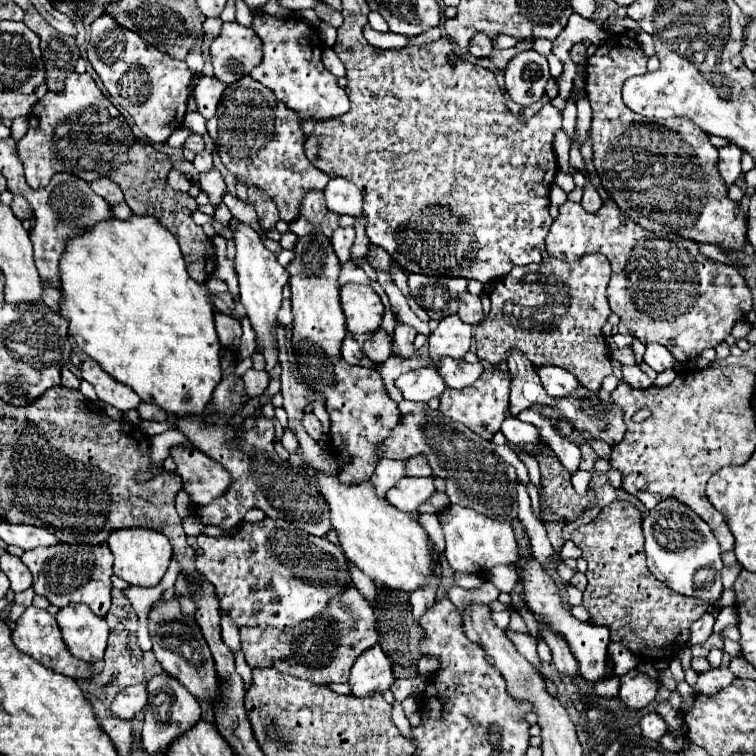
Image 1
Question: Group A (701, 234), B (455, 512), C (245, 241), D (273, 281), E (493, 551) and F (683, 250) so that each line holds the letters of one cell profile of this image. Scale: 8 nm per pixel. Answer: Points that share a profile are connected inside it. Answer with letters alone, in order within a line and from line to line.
A
B E
C D
F

